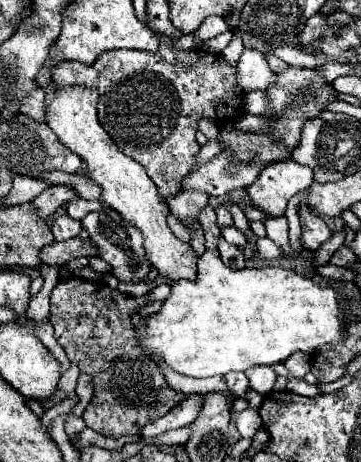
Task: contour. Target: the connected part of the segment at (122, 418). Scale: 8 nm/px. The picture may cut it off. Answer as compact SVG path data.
M79 277L61 279L51 291L49 321L55 327L55 339L63 345L73 363L93 377L95 393L85 407L83 419L87 427L99 435L137 435L143 425L167 415L187 397L167 385L159 365L139 347L133 335L131 315L149 303L149 295L131 297L111 289L105 281L87 281Z

